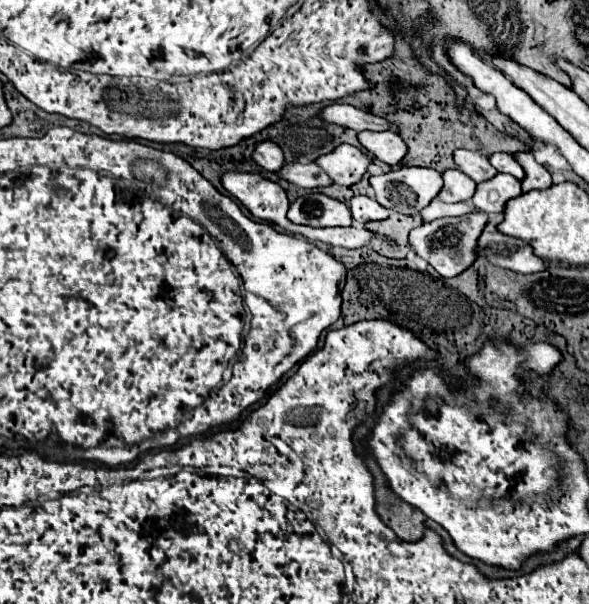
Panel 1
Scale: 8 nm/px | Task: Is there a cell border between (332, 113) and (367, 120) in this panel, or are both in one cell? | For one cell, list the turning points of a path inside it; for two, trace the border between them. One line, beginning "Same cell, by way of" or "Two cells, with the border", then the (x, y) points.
Same cell, by way of (350, 119)

